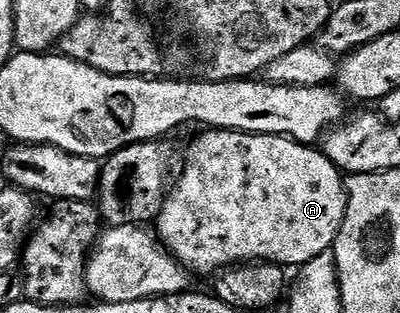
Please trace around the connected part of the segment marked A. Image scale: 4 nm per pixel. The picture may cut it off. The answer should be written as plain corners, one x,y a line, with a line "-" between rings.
204,129
199,133
201,135
189,145
188,152
184,155
184,168
181,169
180,176
177,179
175,176
170,190
164,196
164,208
160,210
160,216
154,220
155,234
164,244
164,248
179,261
185,271
193,276
209,275
212,277
227,268
253,261
278,263
285,269
291,269
291,267
299,269
314,257
321,255
322,252
333,250
346,213
348,192
342,172
324,156
323,150
312,145
297,143
295,139
287,139
284,135
251,135
249,131
218,131
215,129

